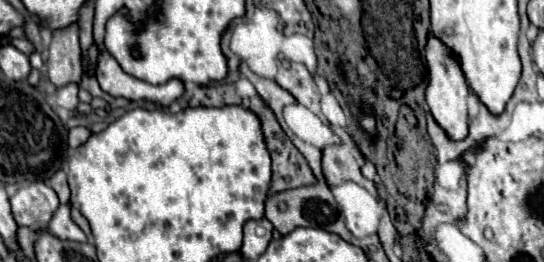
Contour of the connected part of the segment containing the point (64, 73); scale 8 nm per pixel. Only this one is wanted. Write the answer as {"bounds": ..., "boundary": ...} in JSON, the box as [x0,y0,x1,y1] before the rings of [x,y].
{"bounds":[48,24,82,88],"boundary":[[[76,24],[52,32],[48,76],[52,84],[58,88],[68,82],[80,82],[82,66],[80,66],[80,44]]]}

